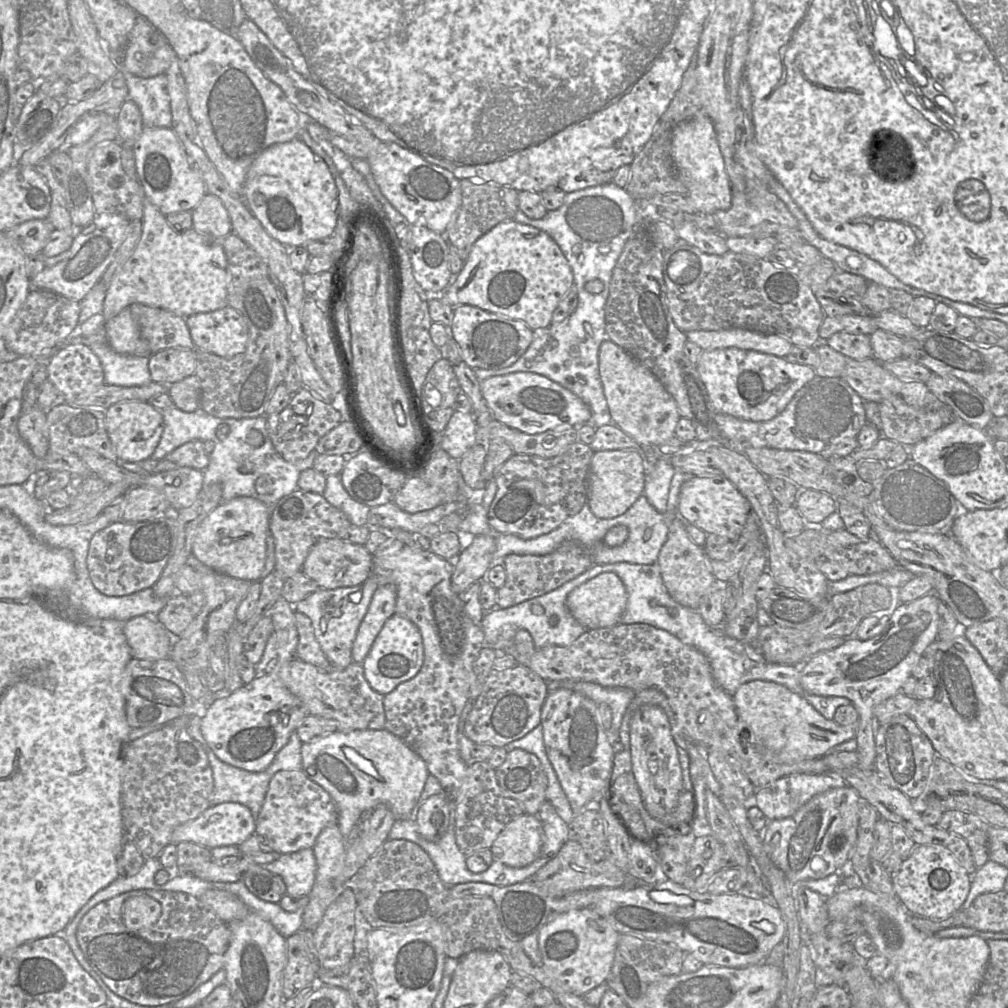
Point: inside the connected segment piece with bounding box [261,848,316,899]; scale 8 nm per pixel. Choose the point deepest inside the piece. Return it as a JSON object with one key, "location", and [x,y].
{"location":[298,869]}

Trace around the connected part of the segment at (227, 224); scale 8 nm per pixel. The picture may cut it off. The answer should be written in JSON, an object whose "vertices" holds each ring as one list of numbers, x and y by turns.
{"vertices":[[206,194,192,210,193,228,211,237,223,237,232,233,232,223,220,198]]}

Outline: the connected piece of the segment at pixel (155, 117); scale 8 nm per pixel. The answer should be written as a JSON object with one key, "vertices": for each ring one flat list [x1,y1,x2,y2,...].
{"vertices":[[123,72,128,87,128,99,139,107,145,128,171,128,172,113,165,73,141,78]]}

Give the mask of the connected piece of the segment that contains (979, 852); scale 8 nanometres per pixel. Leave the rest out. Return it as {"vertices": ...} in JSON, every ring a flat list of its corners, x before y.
{"vertices":[[948,810,943,812,936,826,959,835,967,842,977,869,989,861,990,825,978,816,958,810]]}

